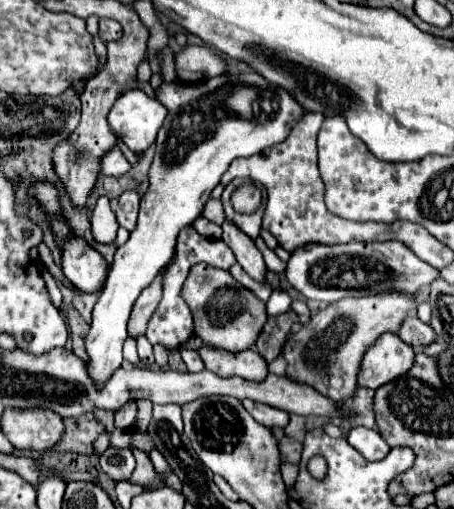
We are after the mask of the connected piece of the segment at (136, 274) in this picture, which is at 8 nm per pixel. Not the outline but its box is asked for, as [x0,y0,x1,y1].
[85,74,303,384]

